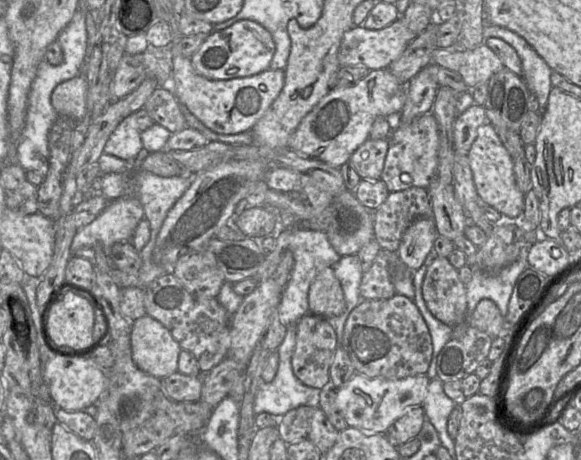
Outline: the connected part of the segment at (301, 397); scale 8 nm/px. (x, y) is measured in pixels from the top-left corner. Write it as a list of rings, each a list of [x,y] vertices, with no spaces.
[[[296,324],[289,325],[287,327],[285,338],[281,345],[278,347],[278,369],[273,381],[270,383],[262,381],[259,385],[253,408],[255,415],[266,412],[279,419],[288,411],[308,403],[313,403],[315,401],[320,390],[302,384],[293,373],[291,358],[295,349],[295,345]]]

